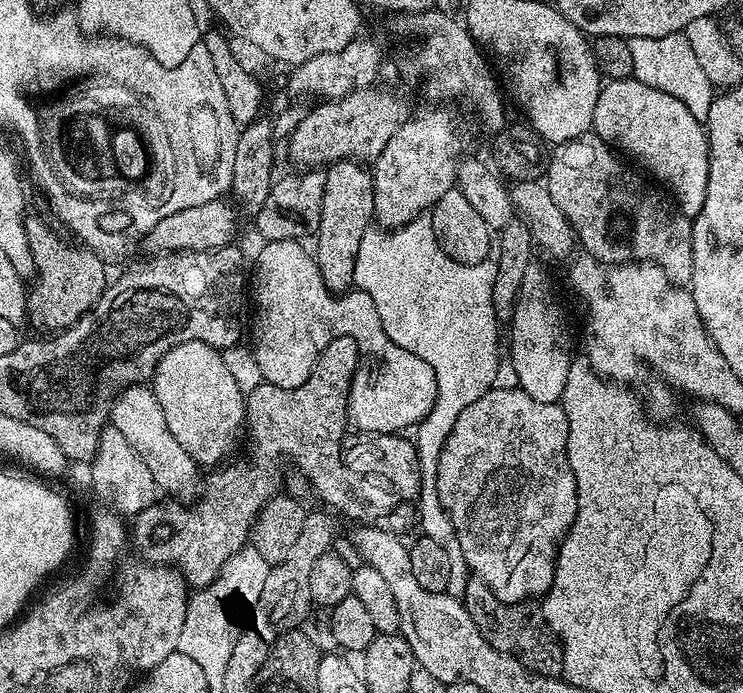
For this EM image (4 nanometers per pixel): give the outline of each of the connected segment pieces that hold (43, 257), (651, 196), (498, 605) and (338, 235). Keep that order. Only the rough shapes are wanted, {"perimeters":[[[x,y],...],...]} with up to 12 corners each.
{"perimeters":[[[25,219],[30,308],[48,328],[91,313],[108,284],[89,247]],[[592,134],[546,187],[587,255],[694,270],[692,220]],[[469,580],[462,599],[494,650],[559,677],[564,652],[539,611]],[[363,163],[327,165],[316,265],[330,291],[353,287],[374,220]]]}

